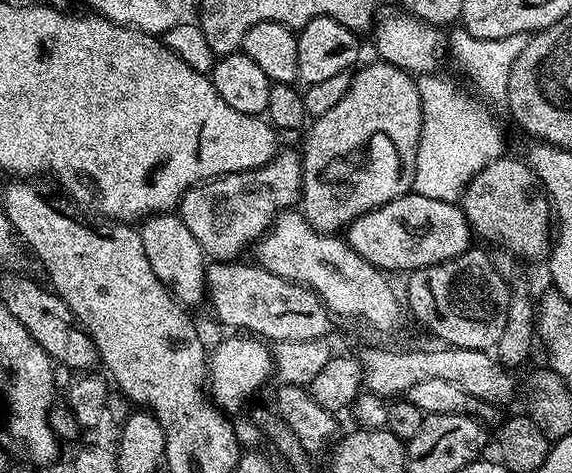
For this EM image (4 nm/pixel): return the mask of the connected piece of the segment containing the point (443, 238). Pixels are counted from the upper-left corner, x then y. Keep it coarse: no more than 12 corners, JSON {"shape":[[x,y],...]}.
{"shape":[[418,193],[347,224],[345,238],[384,273],[465,253],[462,206]]}

